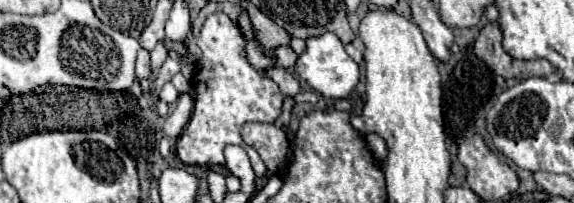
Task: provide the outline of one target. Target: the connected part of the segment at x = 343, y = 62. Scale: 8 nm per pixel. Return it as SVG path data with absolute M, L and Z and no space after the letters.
M324 33L320 37L306 39L306 51L298 57L294 73L308 81L308 85L328 99L344 99L348 97L360 81L360 69L356 61L344 51L342 41L334 33Z

